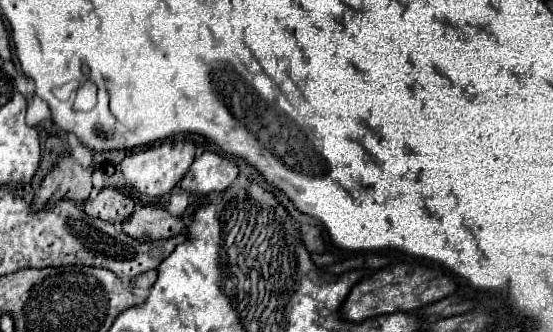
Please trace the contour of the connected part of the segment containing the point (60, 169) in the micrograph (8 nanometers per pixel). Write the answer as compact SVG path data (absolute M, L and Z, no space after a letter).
M62 155L54 171L46 175L40 189L34 193L32 209L42 211L64 199L84 205L92 191L90 175L92 175L90 169L84 169L72 157Z

